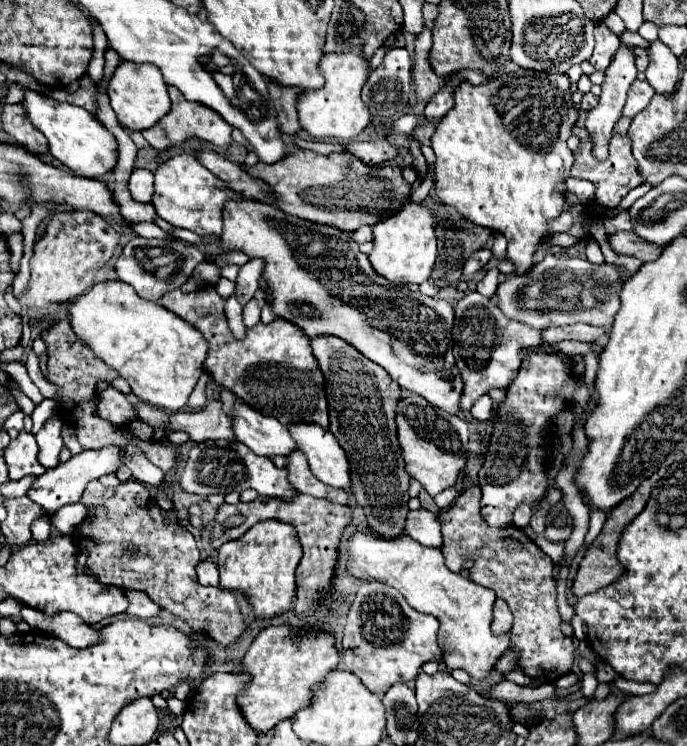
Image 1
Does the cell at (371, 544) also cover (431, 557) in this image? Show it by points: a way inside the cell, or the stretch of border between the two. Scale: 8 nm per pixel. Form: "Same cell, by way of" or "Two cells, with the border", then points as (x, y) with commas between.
Same cell, by way of (422, 563)

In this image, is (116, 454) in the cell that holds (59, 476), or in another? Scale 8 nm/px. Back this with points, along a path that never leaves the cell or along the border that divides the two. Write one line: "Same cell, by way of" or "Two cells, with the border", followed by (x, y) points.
Same cell, by way of (87, 467)

